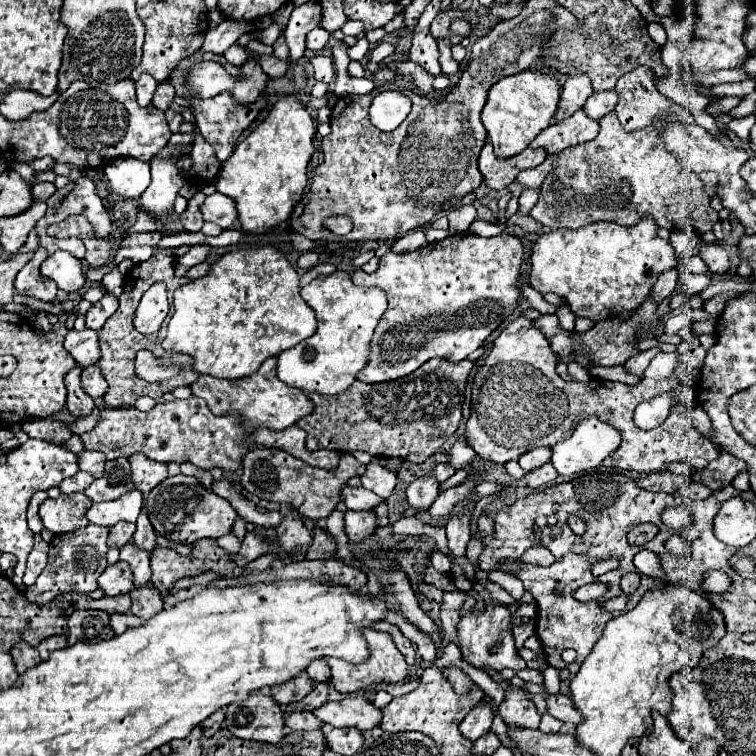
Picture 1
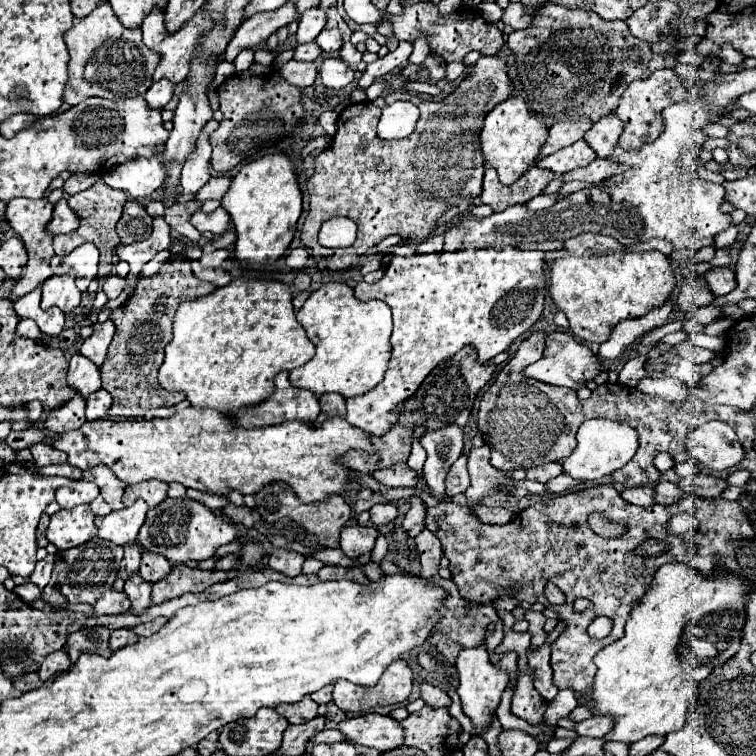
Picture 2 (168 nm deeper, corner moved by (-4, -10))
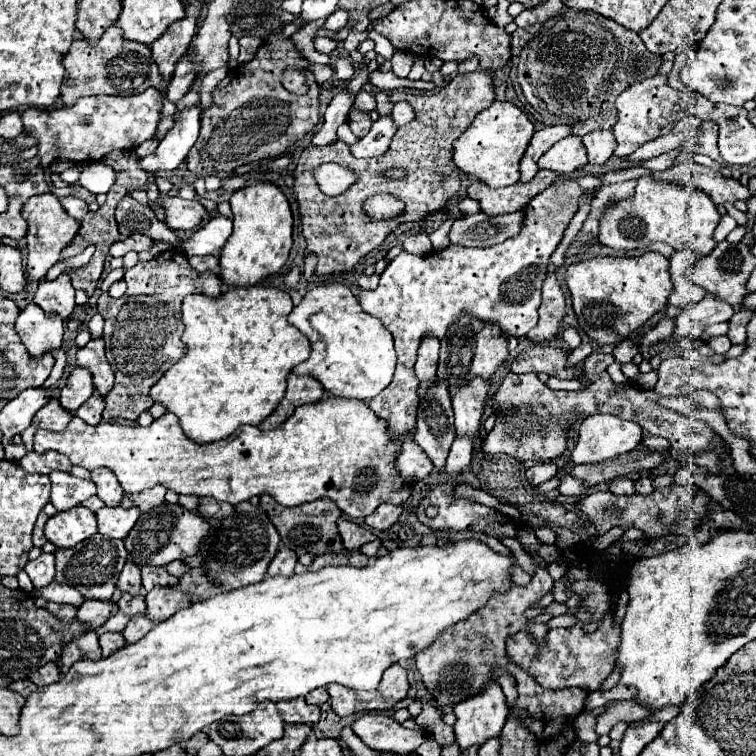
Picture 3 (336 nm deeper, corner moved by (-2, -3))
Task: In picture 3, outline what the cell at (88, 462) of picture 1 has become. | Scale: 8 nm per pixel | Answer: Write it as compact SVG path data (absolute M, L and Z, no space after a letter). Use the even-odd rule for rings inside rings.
M107 467L93 469L91 479L97 483L97 497L101 501L105 501L105 505L111 505L111 507L119 505L119 501L123 497L123 489L111 469L107 469Z

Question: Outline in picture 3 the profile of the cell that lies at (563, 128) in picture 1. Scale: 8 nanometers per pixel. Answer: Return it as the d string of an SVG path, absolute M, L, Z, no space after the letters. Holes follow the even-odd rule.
M569 135L557 141L549 151L545 151L537 163L541 169L551 169L555 173L571 173L587 165L587 151L581 137Z

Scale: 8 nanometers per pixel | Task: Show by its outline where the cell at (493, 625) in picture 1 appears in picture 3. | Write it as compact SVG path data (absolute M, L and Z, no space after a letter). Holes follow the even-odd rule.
M487 681L479 693L459 701L453 707L453 713L457 715L457 723L453 727L457 745L461 749L467 749L471 745L481 745L491 737L497 737L503 729L509 709L505 705L501 685Z

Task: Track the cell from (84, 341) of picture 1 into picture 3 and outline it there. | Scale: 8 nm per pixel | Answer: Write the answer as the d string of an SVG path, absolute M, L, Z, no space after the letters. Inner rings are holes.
M77 365L69 377L67 377L67 383L65 387L61 389L61 397L59 397L59 403L63 403L63 407L67 407L69 411L77 411L77 407L87 401L91 395L93 395L95 387L93 387L93 379L91 379L91 373L87 367L81 367Z

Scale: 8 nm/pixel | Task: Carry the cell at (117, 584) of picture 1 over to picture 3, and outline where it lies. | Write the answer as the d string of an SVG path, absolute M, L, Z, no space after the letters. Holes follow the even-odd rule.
M87 599L79 609L77 609L77 619L83 623L91 623L89 629L101 627L111 615L119 611L117 603L113 601L101 601L101 599Z

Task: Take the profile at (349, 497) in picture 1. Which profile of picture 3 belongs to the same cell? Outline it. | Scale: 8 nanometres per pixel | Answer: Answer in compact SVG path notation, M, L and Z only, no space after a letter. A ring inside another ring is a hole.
M383 503L379 505L371 515L365 517L365 523L377 531L383 531L383 529L389 529L401 515L403 507L401 505L391 505L391 503Z

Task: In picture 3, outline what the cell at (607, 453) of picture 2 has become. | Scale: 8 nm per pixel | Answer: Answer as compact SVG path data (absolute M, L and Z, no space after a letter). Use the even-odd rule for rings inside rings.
M591 415L583 419L579 439L571 451L573 463L601 463L633 451L641 441L641 427L615 415Z

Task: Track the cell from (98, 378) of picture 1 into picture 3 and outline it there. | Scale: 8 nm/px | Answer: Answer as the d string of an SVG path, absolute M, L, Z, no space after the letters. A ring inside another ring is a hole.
M93 393L93 395L75 411L75 415L81 417L81 419L83 419L85 423L89 423L89 425L97 425L97 423L103 419L103 417L101 417L103 409L105 409L105 397Z

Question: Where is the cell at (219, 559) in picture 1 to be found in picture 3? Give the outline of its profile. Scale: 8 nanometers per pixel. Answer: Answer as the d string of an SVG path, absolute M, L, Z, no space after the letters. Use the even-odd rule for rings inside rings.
M167 585L167 587L155 587L147 593L147 615L153 621L165 621L175 611L191 605L191 595L185 593L179 585Z

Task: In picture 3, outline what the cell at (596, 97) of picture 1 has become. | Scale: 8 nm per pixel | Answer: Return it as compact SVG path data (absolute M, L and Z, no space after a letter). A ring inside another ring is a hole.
M597 129L583 137L583 145L587 147L589 163L603 165L615 151L615 135L613 129Z

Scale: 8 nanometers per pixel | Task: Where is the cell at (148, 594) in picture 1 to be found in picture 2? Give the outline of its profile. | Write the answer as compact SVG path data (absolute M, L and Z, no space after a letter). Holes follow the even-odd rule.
M155 618L155 620L151 620L151 622L145 622L145 624L135 626L133 632L135 632L137 636L151 636L151 634L155 634L165 622L167 622L167 618Z

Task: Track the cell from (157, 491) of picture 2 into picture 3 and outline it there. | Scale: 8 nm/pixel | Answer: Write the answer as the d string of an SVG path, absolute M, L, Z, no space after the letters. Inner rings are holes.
M155 485L147 491L141 491L141 493L125 493L123 495L123 501L121 505L123 507L131 507L131 505L137 505L141 511L149 511L151 507L157 507L165 501L165 487L163 485Z

